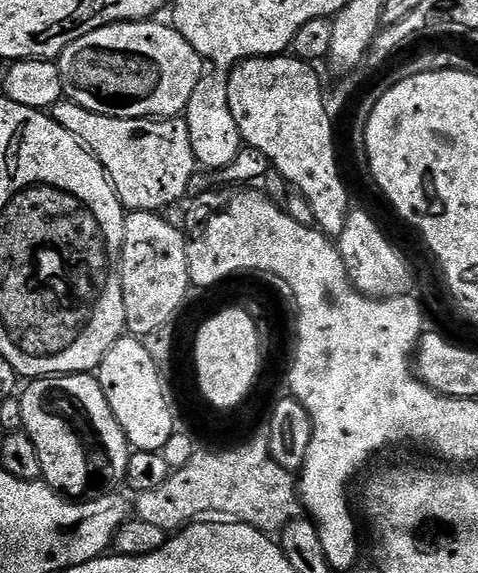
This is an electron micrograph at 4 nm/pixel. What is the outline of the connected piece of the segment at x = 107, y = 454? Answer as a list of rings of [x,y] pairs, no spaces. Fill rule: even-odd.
[[[89,373],[51,375],[44,379],[32,380],[26,387],[29,388],[26,391],[24,388],[19,395],[23,409],[21,426],[28,431],[31,441],[35,441],[35,449],[39,453],[41,479],[44,482],[54,491],[74,501],[104,495],[112,492],[116,483],[124,484],[131,448],[119,421],[115,421],[115,413],[111,413],[111,405],[107,405],[107,397],[103,397],[103,389],[96,377]]]

